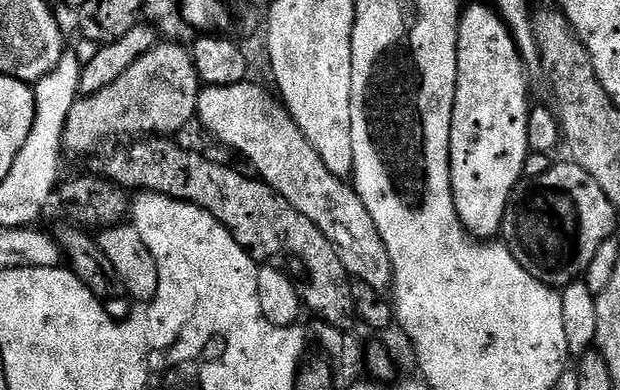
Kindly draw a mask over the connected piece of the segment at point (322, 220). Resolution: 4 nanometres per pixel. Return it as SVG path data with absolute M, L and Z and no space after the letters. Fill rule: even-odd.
M253 80L230 86L205 86L199 96L196 121L202 122L219 141L245 154L246 160L258 170L256 173L261 181L270 186L283 200L287 200L292 208L307 216L307 220L317 225L319 231L323 232L327 240L337 249L339 259L354 279L371 284L371 288L376 290L388 291L393 280L393 265L386 235L379 232L374 211L358 196L357 191L346 179L335 176L327 168L327 164L319 160L319 152L311 148L299 124L295 124L295 120L284 105L272 93L270 94L263 87L256 86Z

